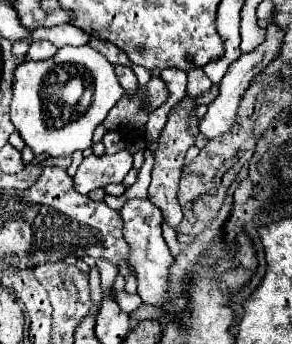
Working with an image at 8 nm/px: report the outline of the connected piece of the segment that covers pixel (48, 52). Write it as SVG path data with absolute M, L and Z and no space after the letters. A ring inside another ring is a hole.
M36 41L30 45L30 51L26 55L26 59L34 59L34 61L42 61L42 59L50 59L56 53L56 47L50 41Z

